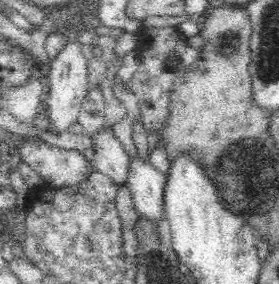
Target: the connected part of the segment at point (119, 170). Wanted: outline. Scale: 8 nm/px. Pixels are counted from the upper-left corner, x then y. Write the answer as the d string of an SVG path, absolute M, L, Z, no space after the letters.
M106 128L99 135L92 136L97 171L106 175L117 192L128 188L131 159L124 151L122 143Z

